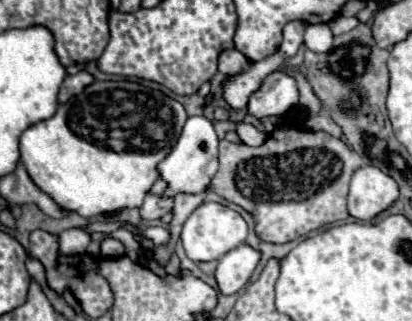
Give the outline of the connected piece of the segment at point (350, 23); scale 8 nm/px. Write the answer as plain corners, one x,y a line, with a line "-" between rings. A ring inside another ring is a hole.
337,16
329,22
329,28
333,32
333,36
339,36
339,34
345,34
349,30
353,30
357,26
357,18
345,18
345,16

